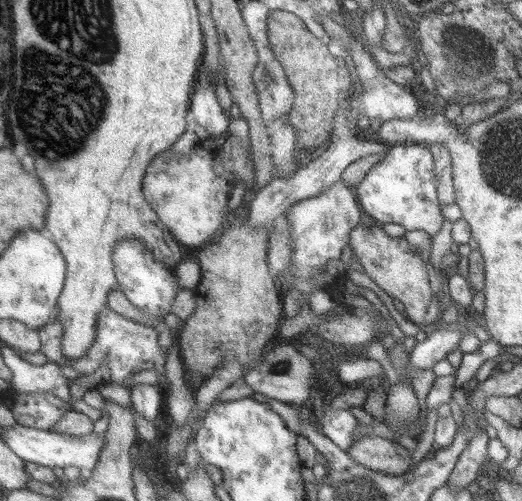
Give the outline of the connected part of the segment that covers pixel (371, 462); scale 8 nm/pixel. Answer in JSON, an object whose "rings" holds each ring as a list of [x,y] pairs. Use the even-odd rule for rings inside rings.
{"rings":[[[377,436],[360,437],[347,450],[360,464],[374,472],[398,476],[408,471],[412,452],[395,441]]]}

